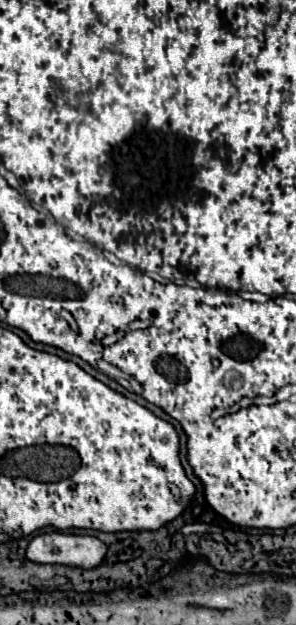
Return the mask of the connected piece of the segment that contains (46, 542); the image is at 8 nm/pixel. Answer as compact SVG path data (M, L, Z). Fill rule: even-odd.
M46 532L32 538L26 558L38 564L66 564L94 568L102 562L106 544L94 536L76 536L62 532Z

